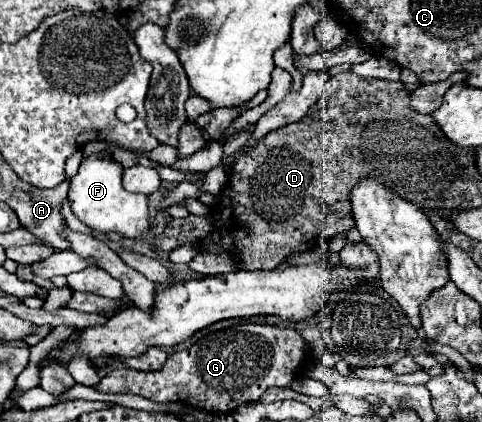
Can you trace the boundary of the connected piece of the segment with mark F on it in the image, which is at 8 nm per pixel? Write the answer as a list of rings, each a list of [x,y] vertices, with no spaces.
[[[90,155],[82,159],[78,173],[72,177],[68,201],[72,213],[94,231],[120,233],[128,239],[142,239],[150,229],[148,197],[142,193],[128,193],[122,187],[122,165],[110,157]]]

